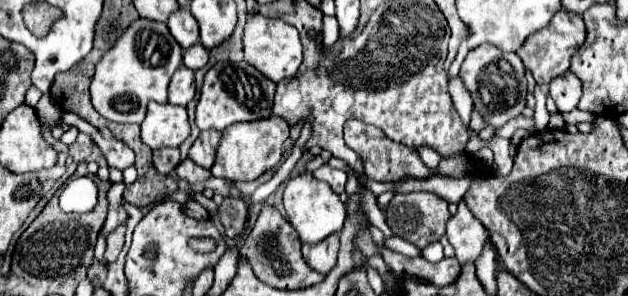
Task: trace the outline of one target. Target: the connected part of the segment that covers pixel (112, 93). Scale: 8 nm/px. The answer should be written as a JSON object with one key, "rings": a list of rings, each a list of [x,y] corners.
{"rings":[[[139,19],[97,65],[91,81],[91,103],[109,121],[141,123],[149,101],[167,103],[167,85],[181,65],[183,49],[165,23]]]}

